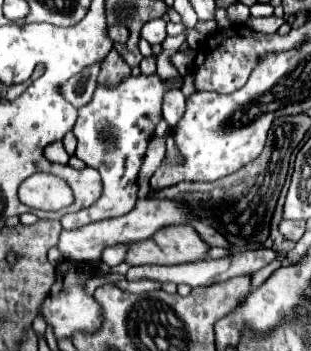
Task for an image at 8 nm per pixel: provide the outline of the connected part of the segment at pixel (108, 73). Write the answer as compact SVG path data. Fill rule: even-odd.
M113 48L107 58L101 62L101 70L99 70L99 80L107 82L107 84L115 84L121 78L129 76L131 68L127 66L127 62L121 58L121 54Z

